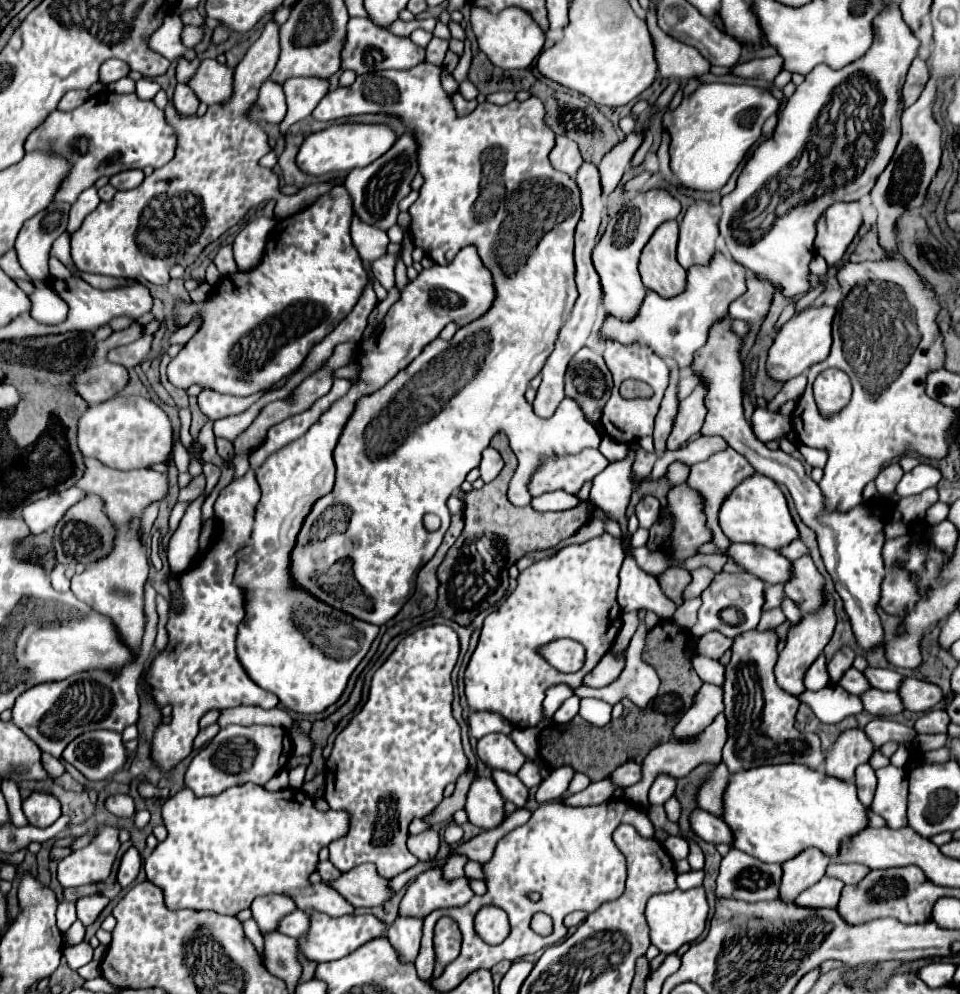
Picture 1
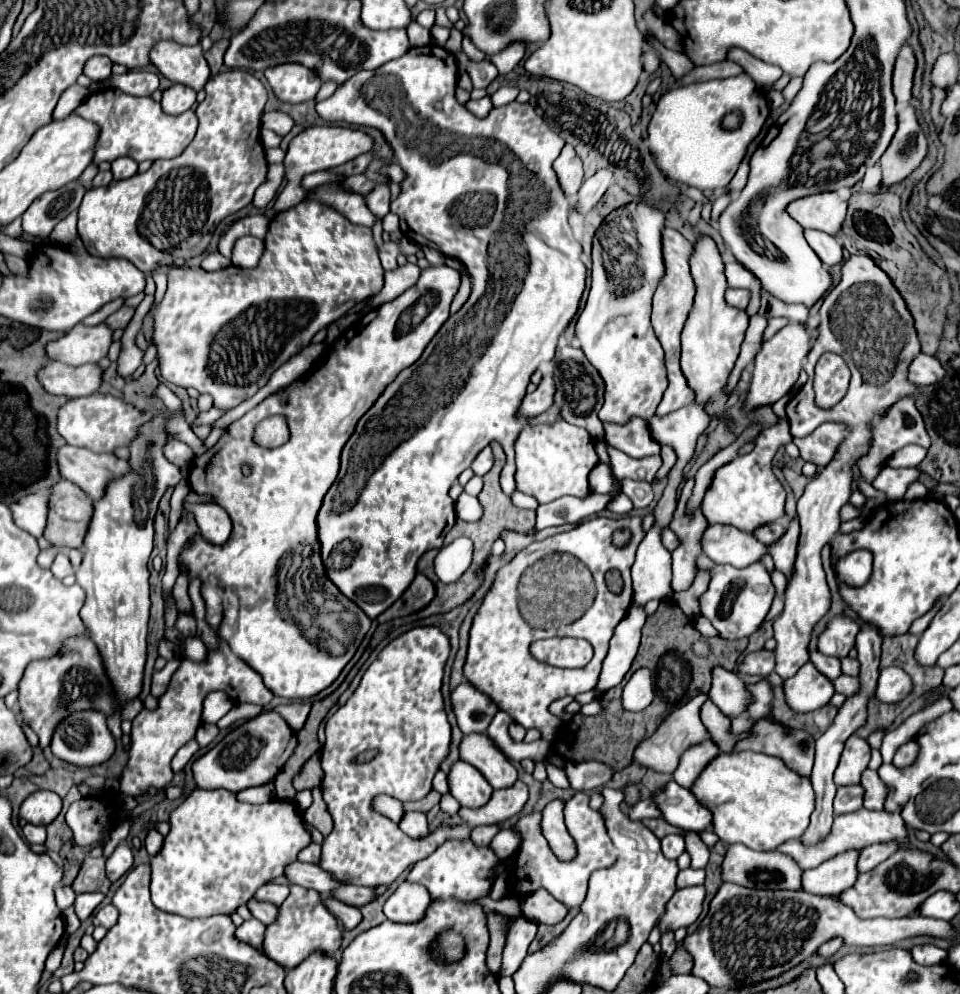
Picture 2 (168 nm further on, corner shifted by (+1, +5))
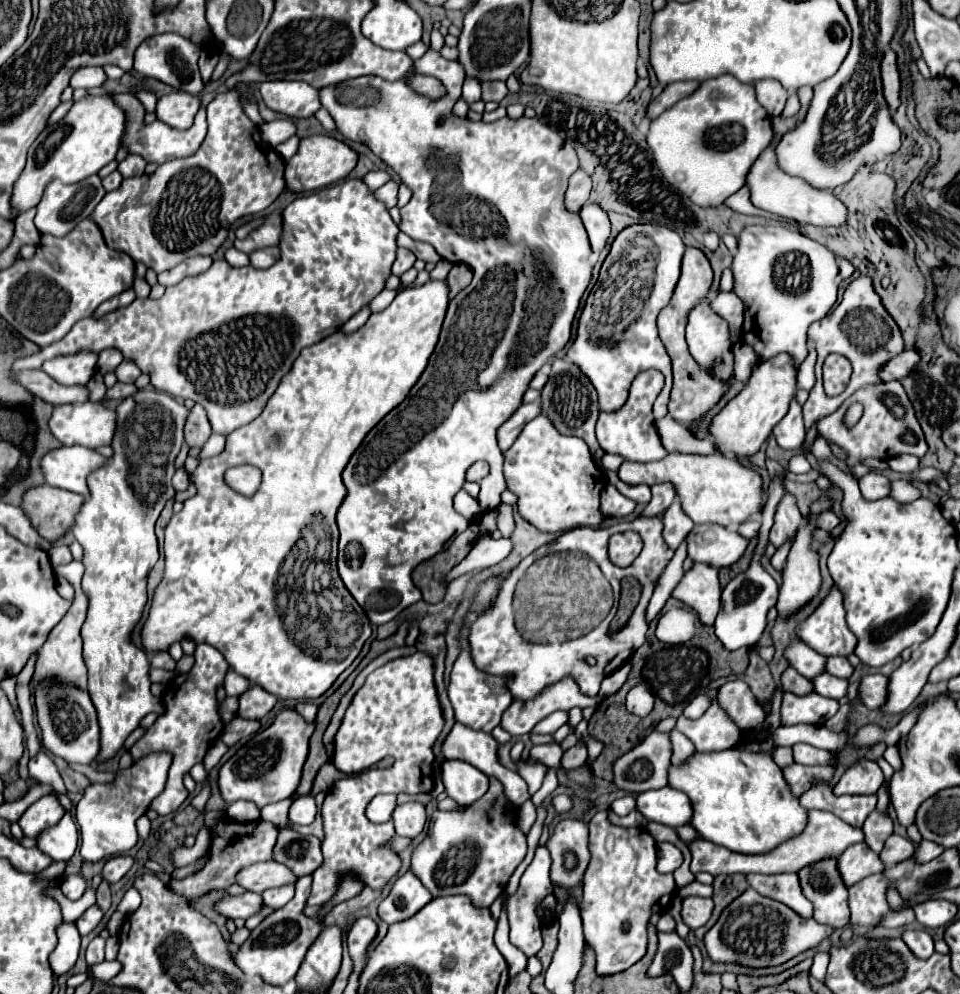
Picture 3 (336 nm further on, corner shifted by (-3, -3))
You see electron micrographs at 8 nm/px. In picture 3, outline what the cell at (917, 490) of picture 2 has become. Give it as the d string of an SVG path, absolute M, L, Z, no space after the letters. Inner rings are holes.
M897 479L897 481L891 481L891 493L889 493L889 497L893 497L899 503L911 503L913 499L919 499L921 493L909 481Z

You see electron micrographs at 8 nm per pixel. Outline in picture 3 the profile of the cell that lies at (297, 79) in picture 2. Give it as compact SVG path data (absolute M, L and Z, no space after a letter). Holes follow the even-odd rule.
M269 81L261 83L263 103L287 117L311 117L321 107L317 89L301 81Z

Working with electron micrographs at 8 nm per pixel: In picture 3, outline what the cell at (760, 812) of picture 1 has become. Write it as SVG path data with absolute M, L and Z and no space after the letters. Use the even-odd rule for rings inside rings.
M695 751L685 763L669 765L669 787L689 797L693 807L689 825L703 839L737 853L771 851L781 839L789 839L789 835L797 835L805 827L807 811L793 799L781 767L775 765L769 751Z

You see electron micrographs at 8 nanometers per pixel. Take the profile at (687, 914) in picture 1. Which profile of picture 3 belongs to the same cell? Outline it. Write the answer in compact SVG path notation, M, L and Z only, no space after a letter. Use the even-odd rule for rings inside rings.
M685 897L681 917L689 925L689 929L697 929L697 927L701 927L701 925L705 925L709 921L711 911L713 911L713 901L711 899Z

